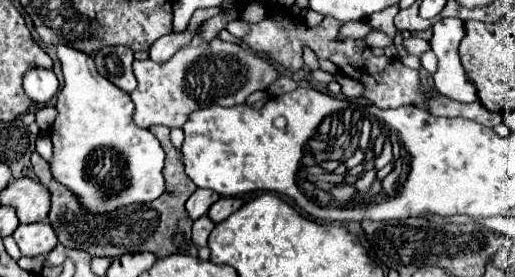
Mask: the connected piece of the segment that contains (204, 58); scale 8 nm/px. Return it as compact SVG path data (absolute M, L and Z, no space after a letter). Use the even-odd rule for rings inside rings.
M195 36L189 46L181 48L171 60L163 64L157 64L153 60L135 60L133 72L139 82L131 92L131 98L135 102L133 120L141 128L149 128L153 124L181 128L193 110L211 104L243 104L255 90L269 88L281 76L275 62L243 42L233 44L215 38L209 44L199 36Z

